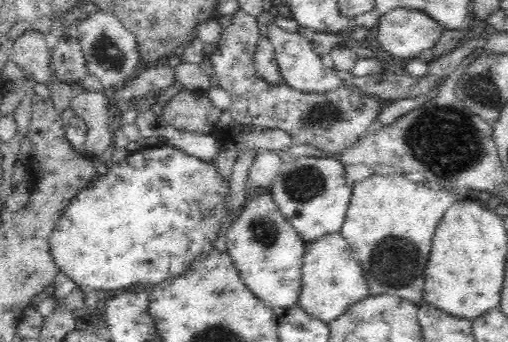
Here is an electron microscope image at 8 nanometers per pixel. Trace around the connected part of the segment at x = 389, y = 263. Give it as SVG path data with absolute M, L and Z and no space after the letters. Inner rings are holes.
M374 171L367 179L354 182L345 221L339 232L346 239L348 246L354 251L358 262L363 267L370 296L395 295L413 303L421 303L423 269L429 259L431 239L433 239L439 219L443 217L447 207L451 207L453 203L455 203L455 195L451 195L443 189L431 189L425 183L415 183L402 173Z

